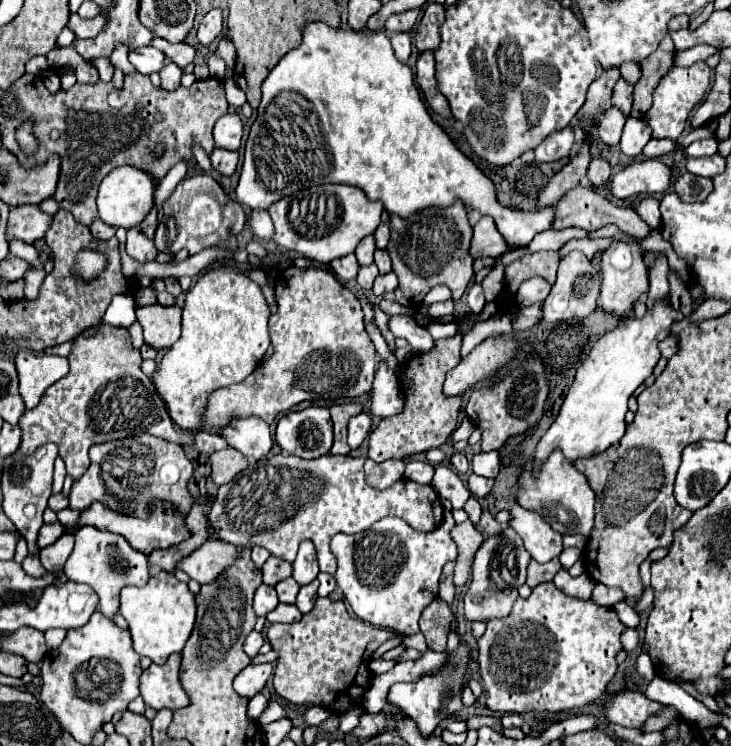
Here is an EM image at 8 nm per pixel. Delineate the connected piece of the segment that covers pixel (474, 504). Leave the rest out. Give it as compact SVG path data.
M470 497L470 499L466 501L464 511L468 511L468 515L470 515L470 521L472 521L472 523L478 523L478 521L480 521L482 507L480 507L480 503L478 503L478 499L476 499L476 497Z

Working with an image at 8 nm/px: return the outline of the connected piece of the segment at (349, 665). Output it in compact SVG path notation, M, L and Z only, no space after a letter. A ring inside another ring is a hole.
M328 597L318 599L314 609L310 613L306 613L302 617L302 621L290 623L290 625L274 623L268 627L266 635L268 635L274 651L278 651L278 655L280 655L276 661L276 667L274 667L274 687L276 687L278 695L294 705L310 703L310 705L326 707L326 709L334 711L336 715L344 715L356 707L362 707L358 701L364 699L366 687L370 687L370 679L374 679L374 673L368 667L372 661L372 653L382 643L396 637L396 633L390 629L378 629L366 621L350 617L344 601L330 601Z

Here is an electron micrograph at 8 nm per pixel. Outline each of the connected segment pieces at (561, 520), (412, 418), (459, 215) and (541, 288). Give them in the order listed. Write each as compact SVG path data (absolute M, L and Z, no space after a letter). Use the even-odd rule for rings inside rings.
M554 451L548 461L544 463L540 475L534 479L530 475L532 463L526 463L522 467L522 475L518 481L518 501L526 509L536 509L550 525L562 535L574 535L580 533L586 539L590 539L590 533L594 529L594 507L596 507L596 495L590 489L586 477L576 471L574 465L570 465L562 451Z
M462 335L436 339L434 351L424 351L422 355L412 355L406 363L398 363L398 381L404 393L404 411L394 417L382 419L368 435L370 447L368 457L376 463L386 459L404 459L416 453L426 453L436 449L448 441L452 431L458 425L458 415L462 409L462 397L442 395L442 383L450 369L454 369L460 361Z
M462 203L448 209L424 209L408 219L390 217L392 239L388 243L388 253L392 257L392 271L398 277L396 301L404 307L420 307L426 293L436 285L448 285L452 297L460 299L474 275L472 257L468 253L472 227L468 223Z
M542 277L526 279L518 287L516 303L518 303L518 307L530 307L530 305L534 305L538 301L544 301L550 295L550 289L552 289L552 285L546 279L542 279Z

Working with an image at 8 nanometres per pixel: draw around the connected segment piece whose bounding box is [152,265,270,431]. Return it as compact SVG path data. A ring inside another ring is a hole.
M220 265L198 275L184 299L182 335L166 349L152 375L174 423L196 431L206 397L220 387L244 381L254 371L270 345L268 317L270 307L262 289L238 267Z

